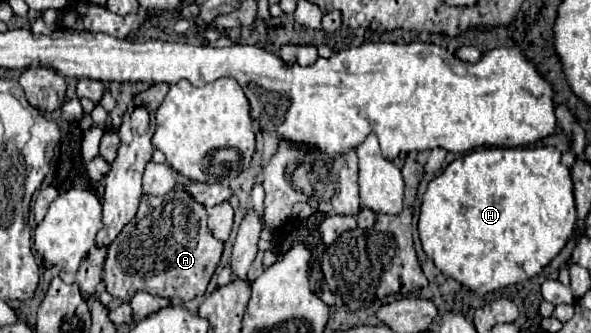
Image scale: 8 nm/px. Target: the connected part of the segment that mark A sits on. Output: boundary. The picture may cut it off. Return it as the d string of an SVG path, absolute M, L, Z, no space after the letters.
M174 188L164 196L142 196L136 216L122 228L116 240L108 246L108 256L104 264L104 284L106 290L120 302L130 302L130 298L144 290L152 296L164 296L172 302L188 302L200 298L220 262L224 244L216 240L206 226L206 210L198 204L186 190Z

